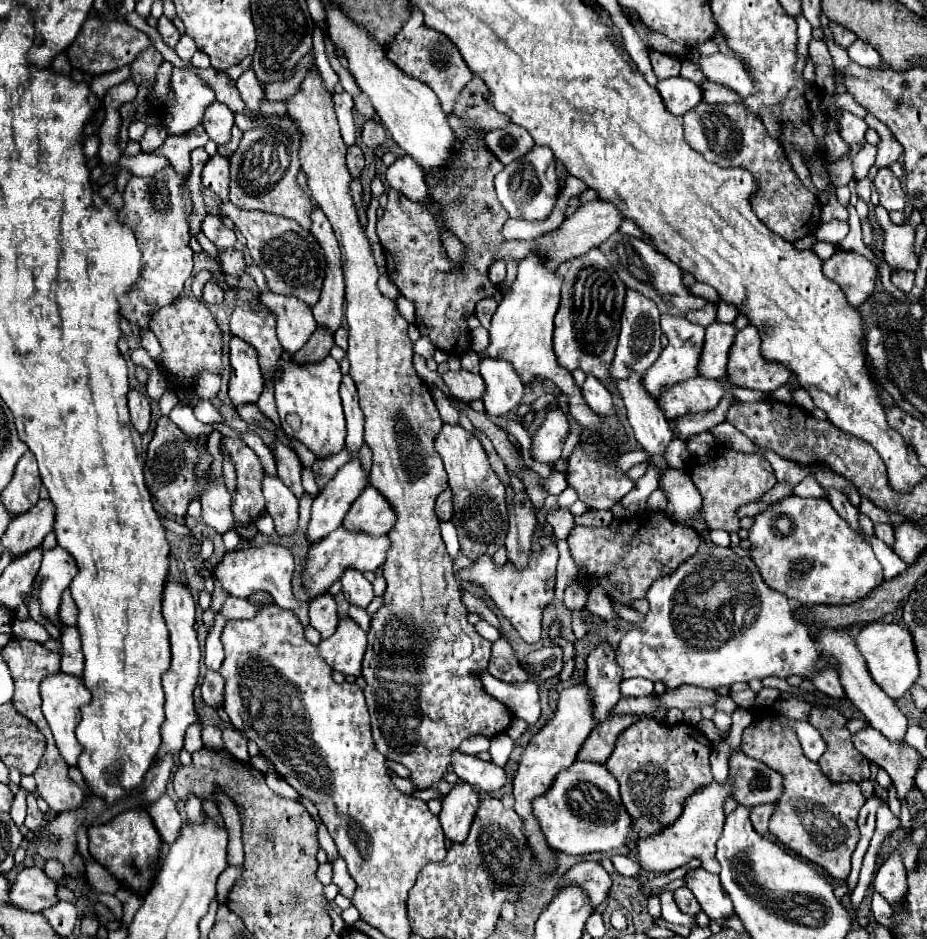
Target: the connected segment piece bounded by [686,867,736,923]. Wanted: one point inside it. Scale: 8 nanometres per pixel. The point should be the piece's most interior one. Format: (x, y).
(706, 887)

